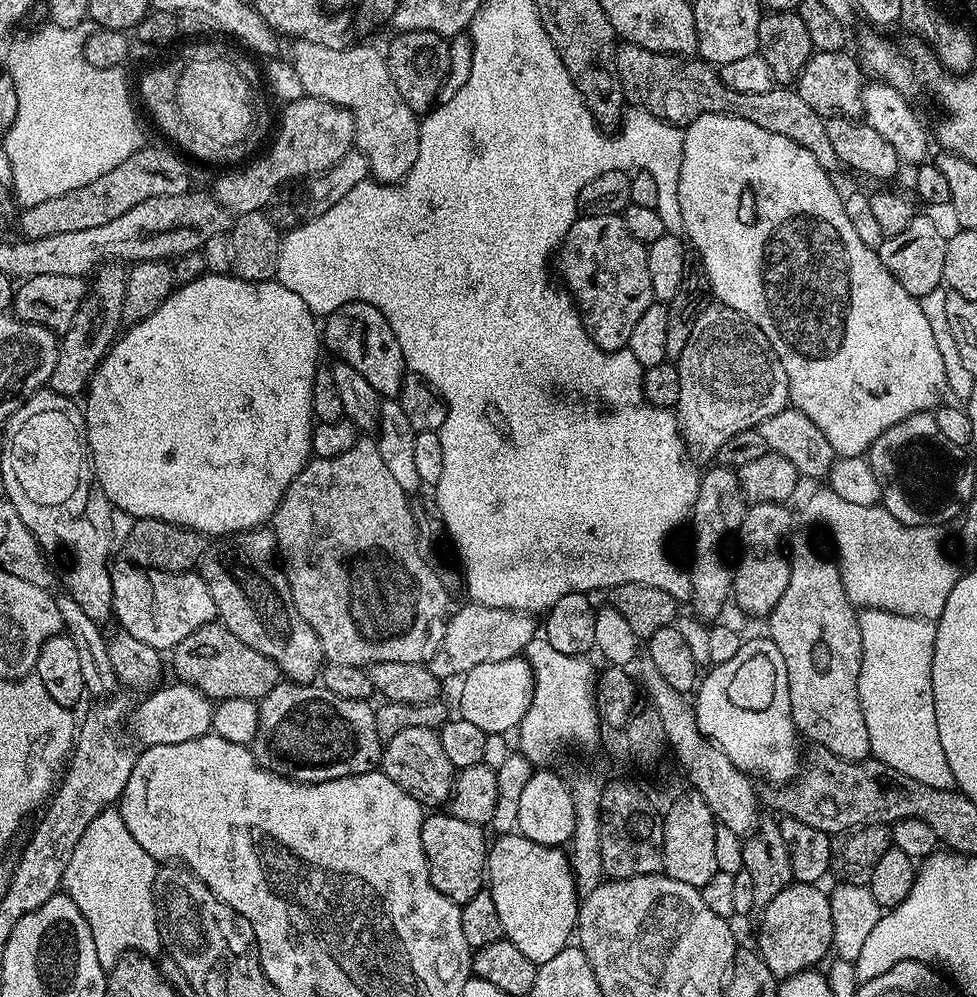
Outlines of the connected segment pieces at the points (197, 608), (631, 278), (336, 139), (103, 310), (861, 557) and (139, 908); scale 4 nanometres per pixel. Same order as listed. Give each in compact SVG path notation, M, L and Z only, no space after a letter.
M127 562L121 568L113 567L112 574L112 611L114 620L125 632L134 634L138 642L146 642L146 646L154 646L161 650L171 650L182 638L194 634L202 626L213 623L217 619L214 598L210 598L210 590L200 576L199 571L191 572L156 572L153 568L138 568Z
M602 214L601 216L581 215L570 226L563 242L554 256L554 268L560 271L563 287L569 296L576 301L580 309L580 320L592 341L602 350L617 352L626 348L630 342L638 318L646 314L646 310L654 302L650 286L650 270L648 269L648 249L630 230L626 230L623 215Z
M306 95L297 100L287 101L283 108L284 117L280 120L280 133L277 134L272 149L261 160L217 178L214 195L223 208L236 214L267 209L277 199L276 191L287 180L300 180L303 176L315 177L330 170L334 162L353 151L356 123L350 110Z
M105 262L95 269L84 301L78 306L68 329L59 337L58 362L54 362L54 374L50 374L47 382L53 392L76 398L79 392L81 395L87 389L97 366L104 361L104 355L121 331L122 302L126 302L127 285L128 273L119 263Z
M820 487L817 492L809 494L808 501L804 504L804 520L808 524L825 524L832 531L842 586L852 605L860 610L877 608L929 622L939 620L942 610L946 610L946 598L950 598L950 590L954 590L958 579L958 571L948 561L948 556L940 545L941 529L906 526L891 516L883 506L858 506L854 502L838 498L838 494L834 494L831 488Z
M109 810L98 814L90 826L86 826L86 834L74 846L74 854L70 854L70 862L64 871L63 891L82 910L86 922L90 926L90 934L94 934L94 946L98 950L98 962L106 970L110 970L125 954L156 954L161 951L160 921L156 911L156 877L158 862L126 830L126 822L122 822L119 811Z

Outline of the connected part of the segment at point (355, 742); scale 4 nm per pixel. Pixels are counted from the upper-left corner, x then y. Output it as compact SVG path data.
M281 682L258 704L258 726L250 745L256 765L276 776L285 776L299 784L317 784L347 776L375 772L382 764L382 741L378 738L376 714L368 700L338 698L323 686Z

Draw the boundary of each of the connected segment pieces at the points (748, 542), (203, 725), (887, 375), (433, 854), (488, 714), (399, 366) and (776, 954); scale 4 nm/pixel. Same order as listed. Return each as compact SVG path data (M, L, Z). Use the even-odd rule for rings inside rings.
M774 502L753 503L745 511L742 526L738 533L740 539L740 561L735 561L734 575L732 577L731 599L748 616L767 618L778 606L778 598L788 585L784 581L784 568L789 563L780 553L780 543L784 535L792 528L792 512L787 503L775 504Z
M179 682L165 683L155 690L147 693L148 697L137 708L136 713L131 713L131 735L141 740L141 745L153 748L154 746L174 746L178 742L199 740L212 732L213 701L200 693L197 688Z
M706 114L699 116L693 124L684 128L684 157L682 158L682 174L678 178L678 206L682 206L682 229L687 243L700 251L700 260L704 263L704 272L708 275L708 284L717 301L733 308L750 322L761 325L766 338L772 341L774 354L780 356L782 370L786 370L788 379L788 398L791 407L797 408L830 442L833 453L840 456L864 456L868 448L890 426L902 422L915 412L927 412L941 403L946 392L946 370L942 366L942 354L938 354L938 342L934 342L934 330L930 330L930 322L924 313L925 305L917 297L911 296L882 266L877 249L866 246L858 239L858 233L846 214L844 196L836 189L833 177L810 154L810 150L802 150L798 142L790 142L790 138L782 138L782 134L770 134L770 130L762 130L762 126L754 126L754 122L746 122L746 118L723 116L722 114Z
M448 810L433 811L422 822L422 850L426 854L430 882L456 904L464 904L474 894L485 891L490 840L484 837L484 832L481 825L465 822Z
M516 657L502 662L474 666L461 679L458 696L459 717L471 722L486 734L508 734L515 731L533 700L533 672L527 659Z
M351 300L328 313L322 324L322 344L336 355L339 363L354 366L354 370L374 386L381 398L399 397L406 371L402 346L398 346L398 338L394 338L390 322L386 322L384 315L374 306L361 300Z
M788 884L759 913L755 951L777 978L815 969L827 952L833 951L829 893L814 884Z

